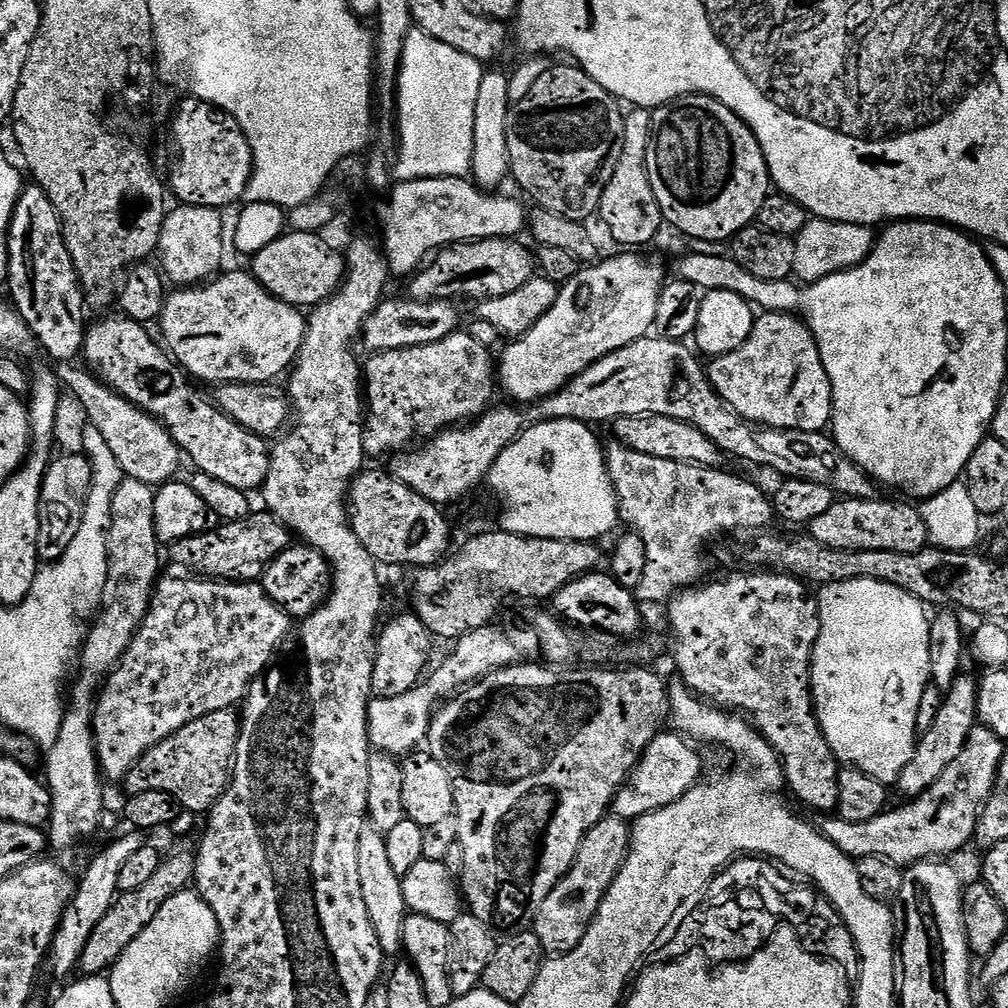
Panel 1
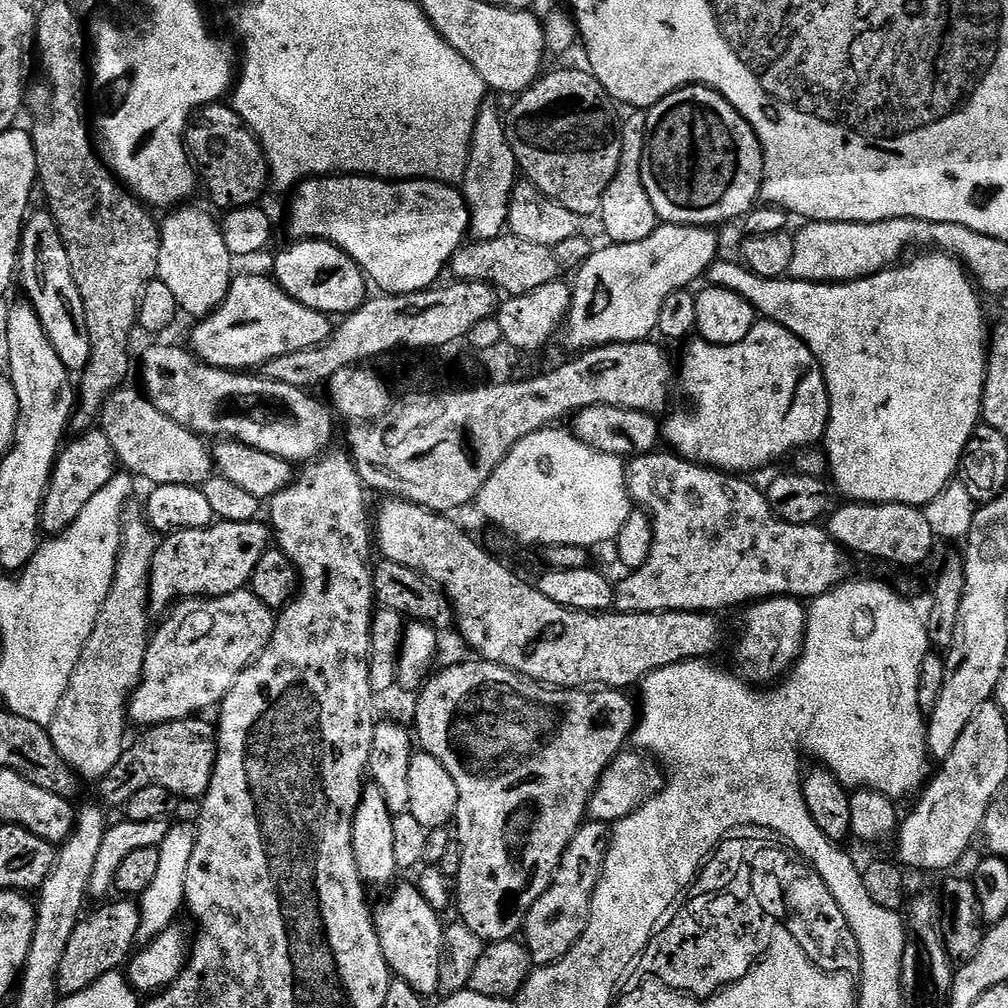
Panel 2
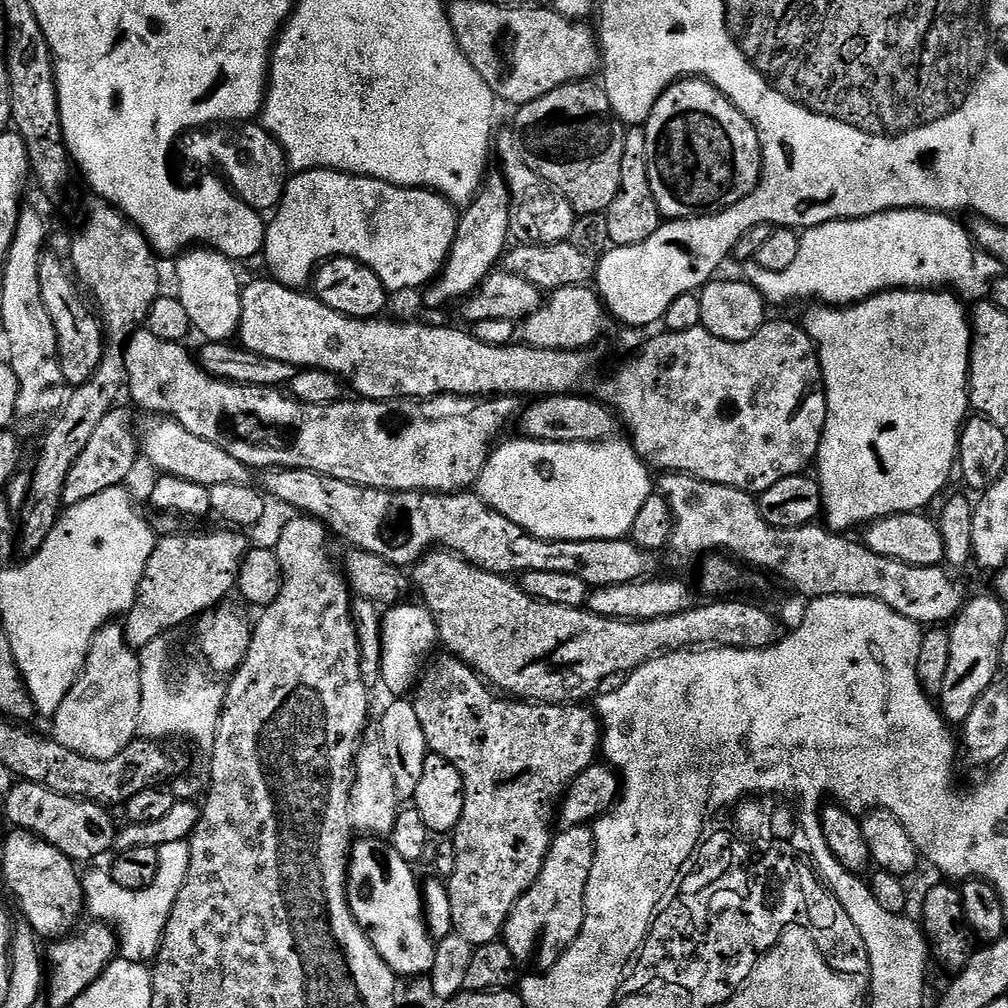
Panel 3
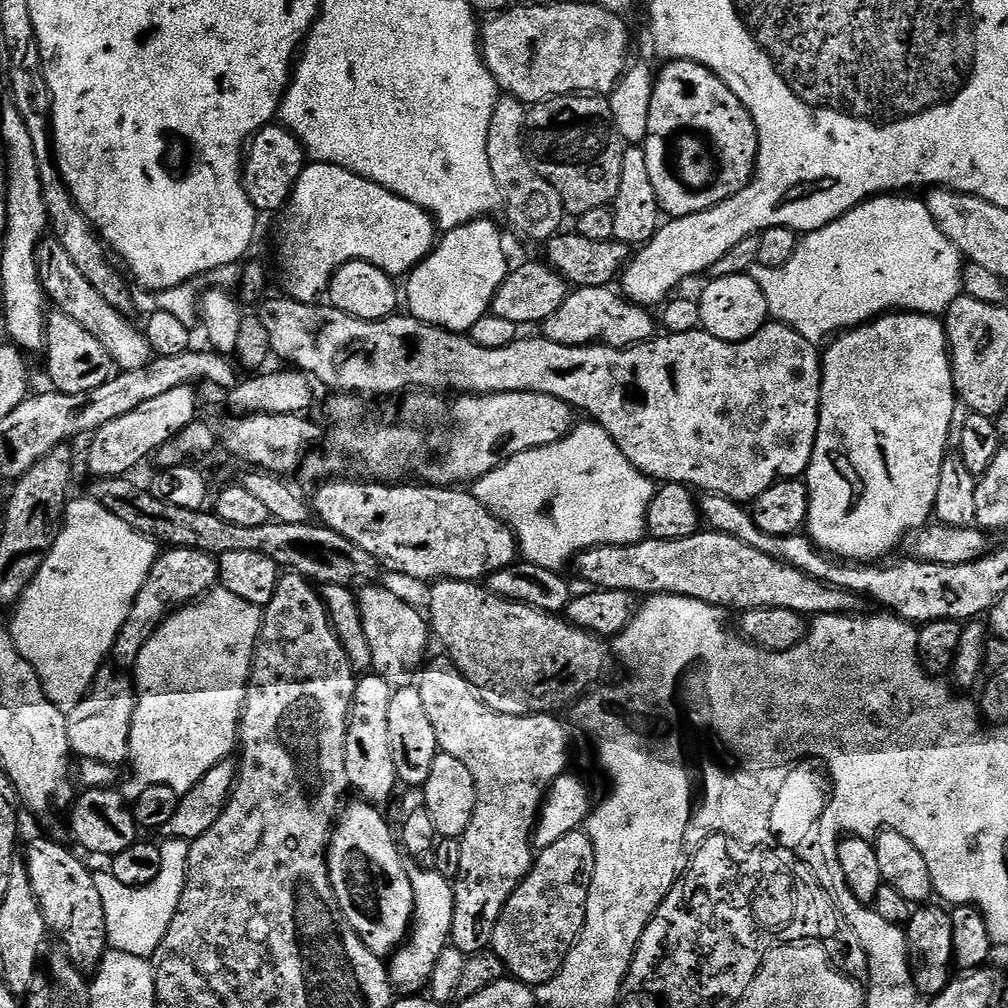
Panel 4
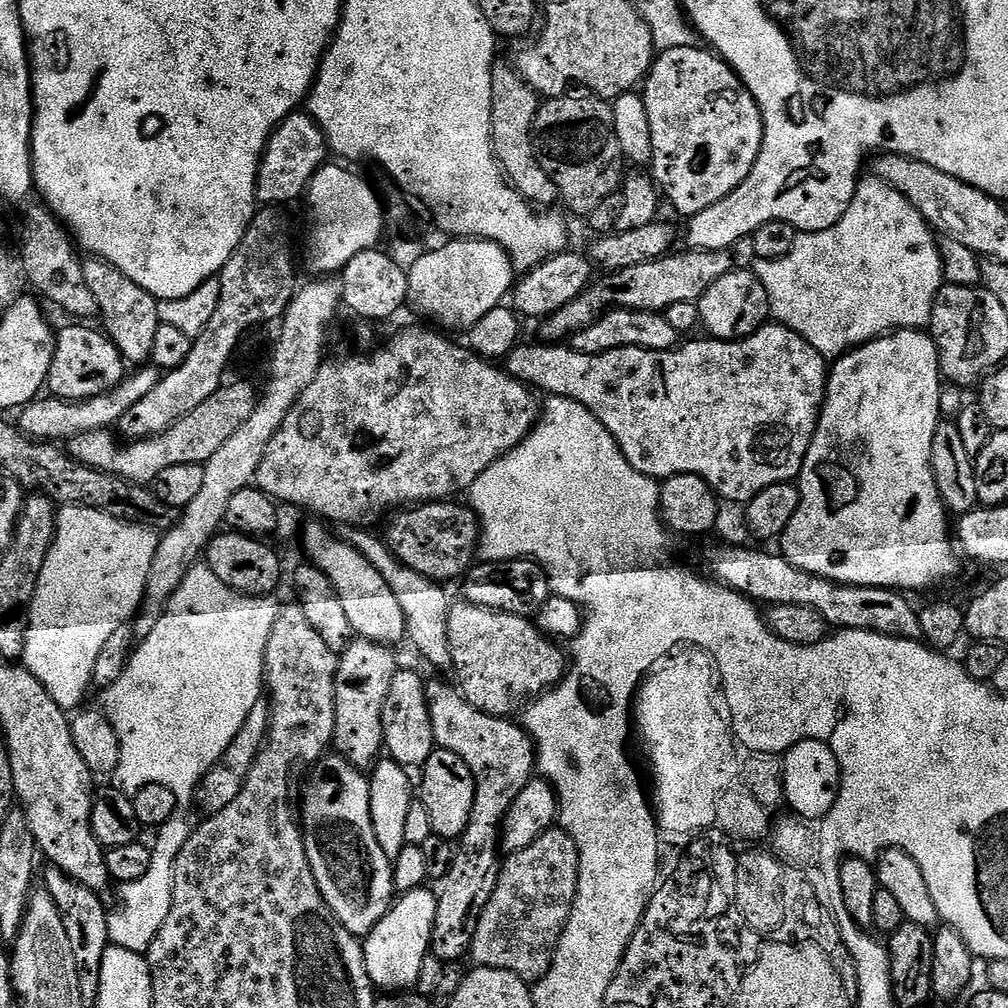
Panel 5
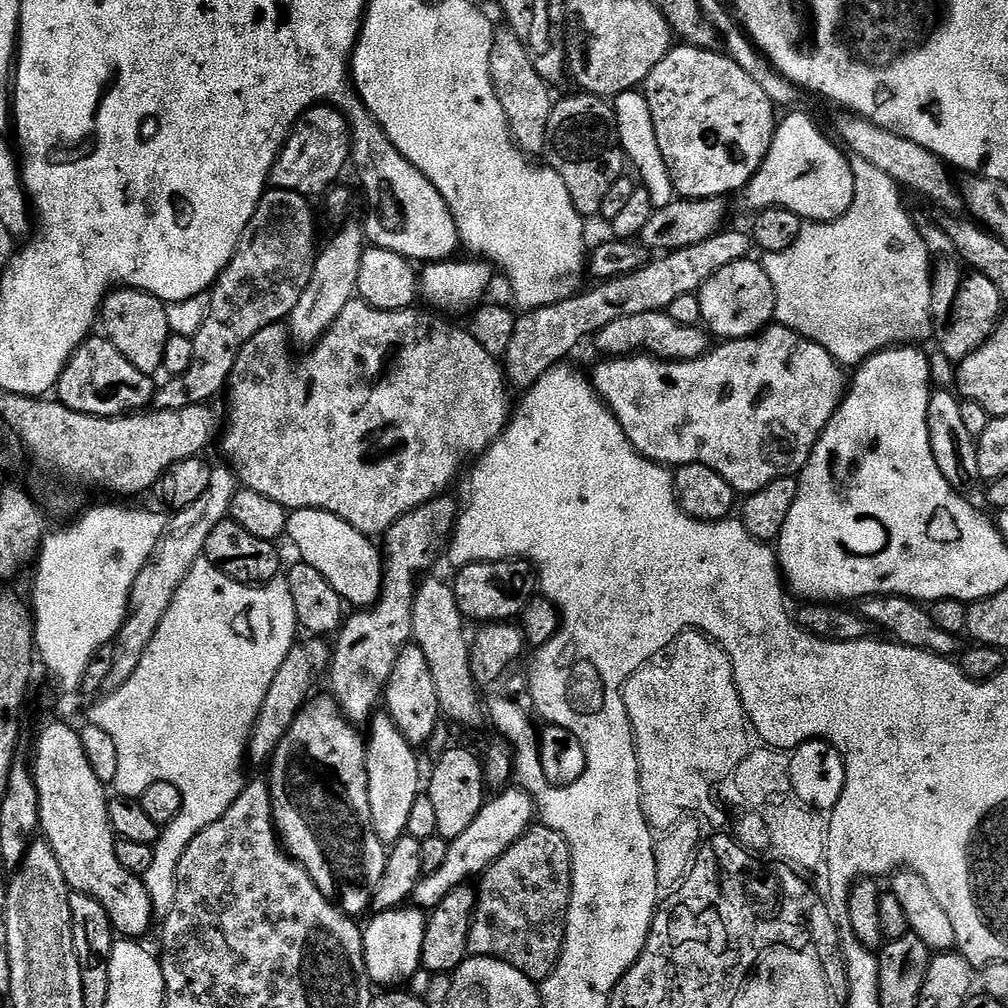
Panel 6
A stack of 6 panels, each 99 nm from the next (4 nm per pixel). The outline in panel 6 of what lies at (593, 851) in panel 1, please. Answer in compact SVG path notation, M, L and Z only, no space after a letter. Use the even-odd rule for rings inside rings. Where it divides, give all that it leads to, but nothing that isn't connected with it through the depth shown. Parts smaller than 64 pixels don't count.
M537 823L529 828L524 836L518 838L508 850L503 852L488 869L482 873L476 888L476 910L472 921L472 929L468 931L468 950L473 956L493 956L496 960L506 962L514 966L514 970L522 970L526 978L543 982L556 969L556 963L560 960L560 951L564 945L564 931L566 930L566 918L568 917L568 903L572 897L572 855L568 849L568 843L562 834L550 830L545 824Z

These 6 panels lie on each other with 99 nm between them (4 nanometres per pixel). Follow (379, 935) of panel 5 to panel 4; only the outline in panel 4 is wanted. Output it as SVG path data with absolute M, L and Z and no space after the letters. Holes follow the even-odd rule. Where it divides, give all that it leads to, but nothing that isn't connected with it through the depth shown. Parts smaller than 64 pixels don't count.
M412 866L408 868L408 877L411 882L411 889L414 890L415 910L413 912L413 921L410 925L408 939L391 955L387 969L389 980L395 991L403 995L417 995L427 989L430 978L430 973L434 970L434 962L437 961L439 954L444 948L449 945L454 914L454 886L451 881L444 879L444 877L437 872L431 872L431 869L421 868L419 866ZM428 876L432 879L432 886L428 884L421 884L426 881Z

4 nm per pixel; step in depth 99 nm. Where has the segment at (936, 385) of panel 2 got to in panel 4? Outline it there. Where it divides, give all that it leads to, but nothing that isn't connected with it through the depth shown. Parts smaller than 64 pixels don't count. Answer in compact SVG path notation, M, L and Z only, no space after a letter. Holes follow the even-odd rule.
M893 312L878 316L867 324L837 335L822 352L822 386L820 387L820 417L818 434L812 457L808 463L806 483L810 510L808 511L807 535L812 537L823 552L849 562L880 562L885 559L909 534L915 533L933 519L938 498L938 478L942 474L942 462L949 455L948 435L953 435L952 419L956 416L958 401L952 381L952 358L948 335L944 332L943 319L923 316L917 312Z

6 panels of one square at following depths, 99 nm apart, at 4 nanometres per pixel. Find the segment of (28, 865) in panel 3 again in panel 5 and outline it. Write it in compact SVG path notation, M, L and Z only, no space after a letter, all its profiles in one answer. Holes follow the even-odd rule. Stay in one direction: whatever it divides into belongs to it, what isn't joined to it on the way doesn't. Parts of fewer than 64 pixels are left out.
M52 866L47 869L49 872L45 874L44 880L42 876L43 887L48 889L48 893L58 906L58 910L64 916L66 922L66 934L70 934L70 946L74 950L74 958L78 966L78 982L80 989L84 995L85 1005L95 1005L96 995L100 989L100 971L102 970L102 958L104 952L110 947L108 938L108 917L110 915L109 909L104 909L104 904L99 899L101 898L97 893L91 892L86 886L82 886L78 881L72 880L64 873L61 868Z

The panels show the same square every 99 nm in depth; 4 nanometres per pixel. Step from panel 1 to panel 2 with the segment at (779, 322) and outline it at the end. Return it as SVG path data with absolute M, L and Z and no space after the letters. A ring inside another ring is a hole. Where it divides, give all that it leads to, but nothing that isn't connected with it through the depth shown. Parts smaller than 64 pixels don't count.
M757 319L756 324L742 338L742 342L733 344L711 344L708 340L692 338L683 345L684 357L678 360L678 380L684 383L684 392L692 405L685 412L676 412L662 424L662 440L675 455L684 457L685 460L693 460L695 464L703 464L729 474L752 474L783 456L791 457L801 448L816 446L824 439L824 431L828 429L828 387L824 381L824 372L816 361L816 355L810 350L802 338L798 338L786 326L776 323L775 320Z

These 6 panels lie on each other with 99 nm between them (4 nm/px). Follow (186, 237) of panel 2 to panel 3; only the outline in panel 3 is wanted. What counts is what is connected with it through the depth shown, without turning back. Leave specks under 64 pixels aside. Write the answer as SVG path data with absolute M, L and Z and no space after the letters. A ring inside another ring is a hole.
M198 246L187 249L177 260L176 280L178 289L176 295L189 315L193 329L200 332L205 341L209 343L225 343L233 339L240 329L241 322L241 294L243 292L242 280L239 280L235 270L235 263L227 256L222 255L214 248Z

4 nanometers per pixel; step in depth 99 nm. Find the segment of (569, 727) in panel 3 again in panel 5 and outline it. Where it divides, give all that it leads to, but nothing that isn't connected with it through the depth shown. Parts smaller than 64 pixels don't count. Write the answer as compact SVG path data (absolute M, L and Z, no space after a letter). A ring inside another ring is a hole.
M440 680L427 681L426 687L428 689L428 709L430 710L430 722L432 723L432 729L434 730L434 738L436 739L436 748L445 748L450 750L454 754L458 754L458 758L462 758L462 762L466 762L466 766L470 766L470 774L474 774L474 782L476 783L476 797L474 798L474 810L470 814L470 822L466 826L463 836L458 841L458 847L456 848L456 857L454 862L450 866L450 870L445 874L442 881L442 889L439 890L437 895L437 918L434 920L431 955L437 956L438 959L445 962L460 962L465 959L471 953L472 943L474 942L474 932L478 930L478 918L482 914L482 910L486 910L486 902L490 902L490 894L494 894L494 886L498 882L498 876L502 867L502 856L500 847L500 833L504 826L504 815L512 809L512 804L518 798L518 794L522 794L522 790L529 784L536 772L536 746L532 742L532 737L524 731L523 727L519 723L515 724L515 719L505 718L502 716L491 716L486 714L482 710L478 710L474 706L470 706L470 702L464 695L461 694L459 687L453 686L452 688L448 684L443 684Z

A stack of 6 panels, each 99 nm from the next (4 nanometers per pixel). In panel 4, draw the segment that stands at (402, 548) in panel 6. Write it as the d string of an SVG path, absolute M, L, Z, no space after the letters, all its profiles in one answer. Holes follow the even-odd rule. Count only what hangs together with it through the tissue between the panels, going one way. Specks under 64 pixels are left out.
M364 674L356 681L356 698L348 715L346 734L346 778L351 791L359 799L377 806L398 788L394 770L394 754L390 750L390 698L394 688L379 674Z

